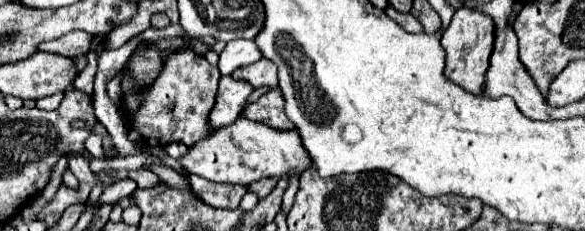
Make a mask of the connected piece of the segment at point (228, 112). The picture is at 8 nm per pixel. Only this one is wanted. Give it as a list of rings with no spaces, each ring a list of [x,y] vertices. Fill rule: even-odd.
[[[220,77],[216,103],[214,109],[210,111],[210,127],[218,129],[234,123],[252,91],[254,89],[250,87],[250,83],[234,81],[232,77]]]

